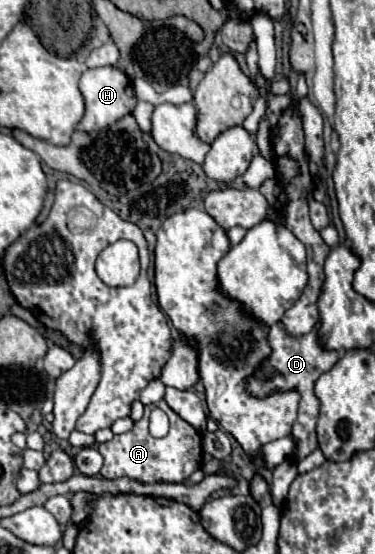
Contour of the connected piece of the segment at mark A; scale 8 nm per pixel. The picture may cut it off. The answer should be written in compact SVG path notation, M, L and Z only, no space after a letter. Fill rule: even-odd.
M159 401L155 405L145 407L145 415L139 421L135 421L131 431L123 433L123 435L115 435L107 443L101 443L99 453L103 455L103 467L99 473L105 479L129 477L139 483L183 483L189 479L189 475L193 471L197 471L201 467L203 449L201 449L201 433L195 431L187 421L183 421L165 401ZM153 407L159 407L169 415L171 429L161 439L151 437L151 433L147 429L149 413Z

